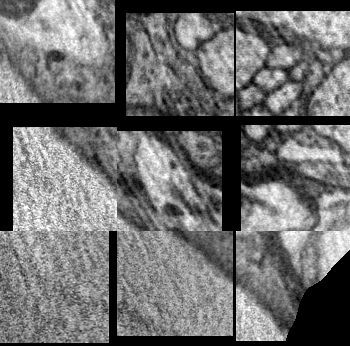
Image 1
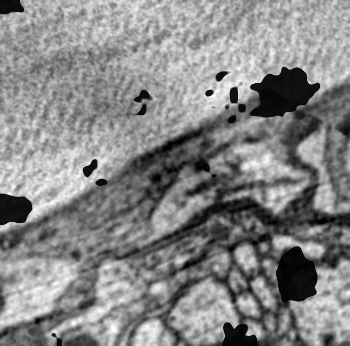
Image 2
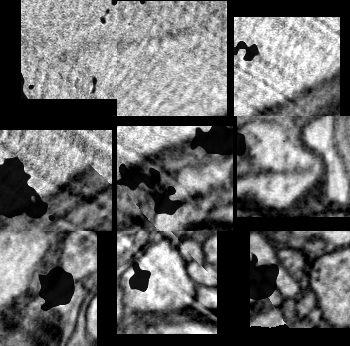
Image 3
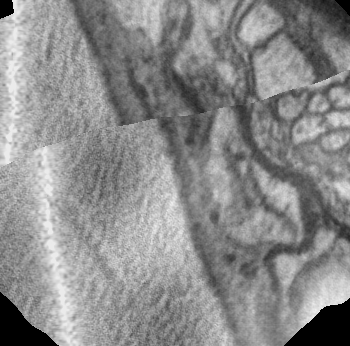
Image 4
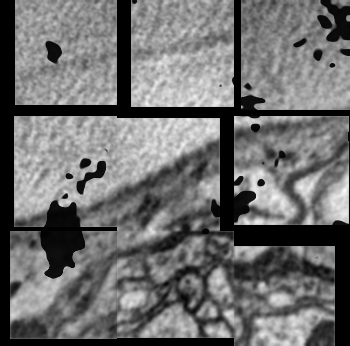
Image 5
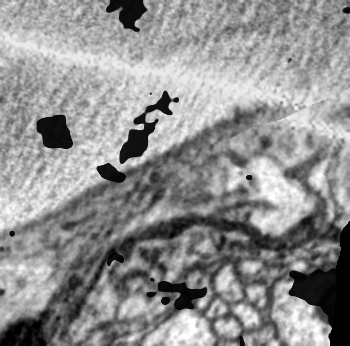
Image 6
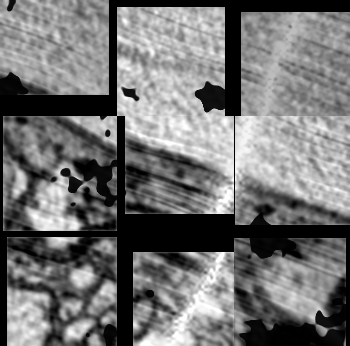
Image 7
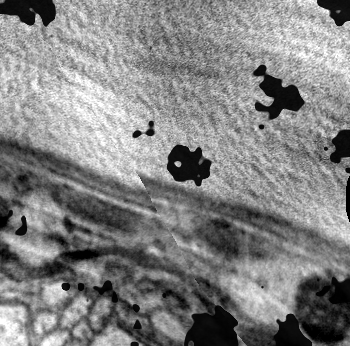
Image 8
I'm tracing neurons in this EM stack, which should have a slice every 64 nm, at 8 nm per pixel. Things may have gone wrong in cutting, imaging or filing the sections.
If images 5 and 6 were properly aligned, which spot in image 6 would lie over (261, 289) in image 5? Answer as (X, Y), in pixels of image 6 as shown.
(286, 256)

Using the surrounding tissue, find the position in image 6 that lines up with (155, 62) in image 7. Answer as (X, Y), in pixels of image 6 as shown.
(206, 36)

